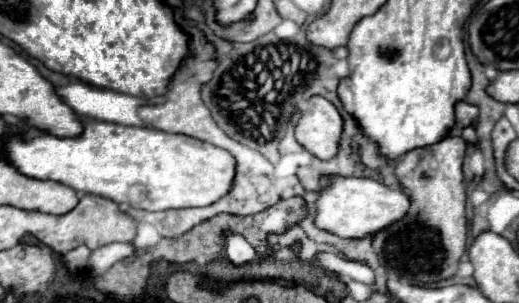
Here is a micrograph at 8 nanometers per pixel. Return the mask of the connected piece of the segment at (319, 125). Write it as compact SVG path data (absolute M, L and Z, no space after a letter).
M322 96L308 100L306 112L300 116L294 136L298 144L320 160L330 160L338 152L342 134L342 116L334 104Z

